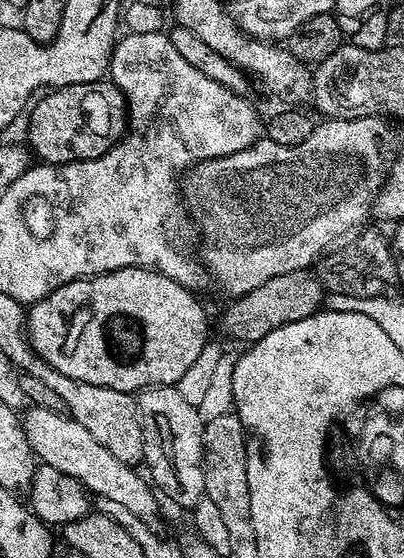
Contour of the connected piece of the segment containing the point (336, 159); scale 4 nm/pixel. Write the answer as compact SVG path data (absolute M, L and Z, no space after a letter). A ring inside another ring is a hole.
M380 116L329 118L313 129L310 140L294 148L282 148L282 144L274 144L264 136L240 152L199 162L187 171L182 194L191 213L193 210L204 218L208 239L204 242L202 262L207 277L232 294L228 296L238 299L266 284L266 280L282 276L283 270L308 270L316 251L324 256L343 234L359 231L369 221L373 201L386 177L386 158L384 162L384 150L380 147L384 122Z

